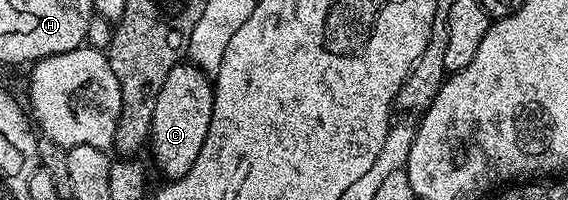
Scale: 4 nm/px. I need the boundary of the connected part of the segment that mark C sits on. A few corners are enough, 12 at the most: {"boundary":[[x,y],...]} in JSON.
{"boundary":[[184,60],[165,76],[149,150],[164,179],[193,168],[215,87]]}

